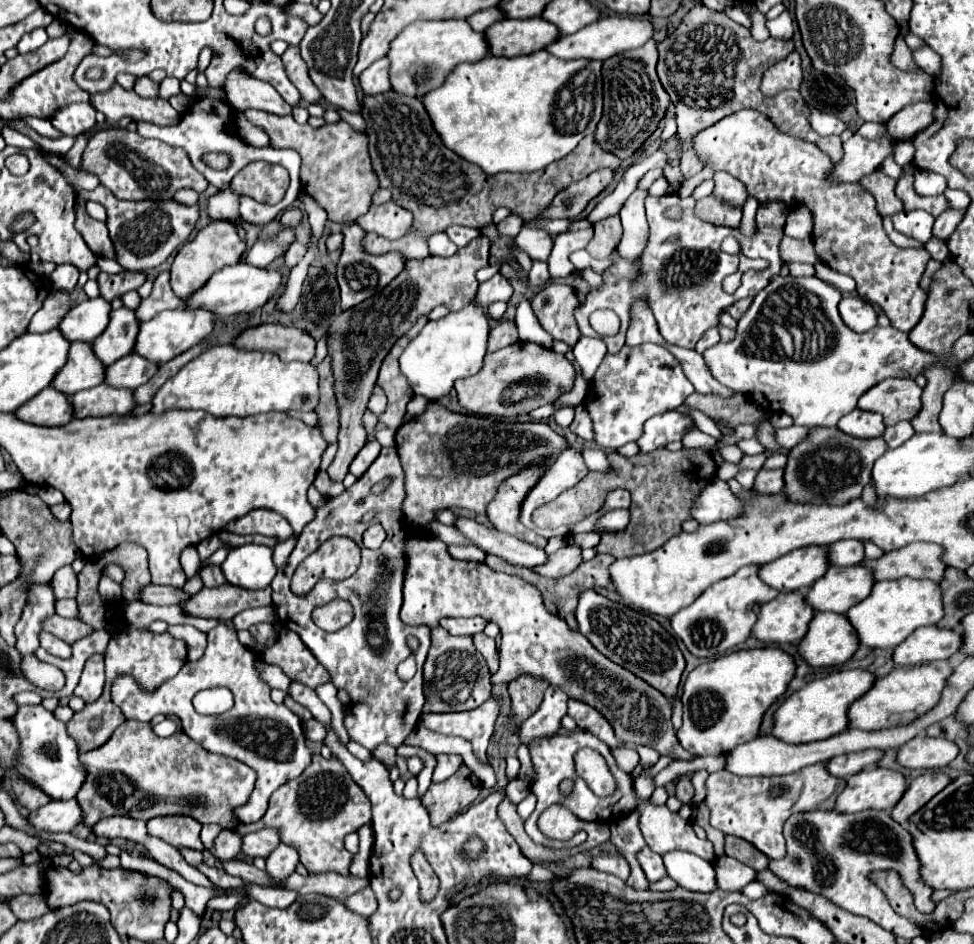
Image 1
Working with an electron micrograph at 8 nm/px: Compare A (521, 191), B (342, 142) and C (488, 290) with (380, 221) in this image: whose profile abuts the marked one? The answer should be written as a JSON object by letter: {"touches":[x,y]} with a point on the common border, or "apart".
{"A":{"touches":[413,219]},"B":{"touches":[364,213]},"C":"apart"}

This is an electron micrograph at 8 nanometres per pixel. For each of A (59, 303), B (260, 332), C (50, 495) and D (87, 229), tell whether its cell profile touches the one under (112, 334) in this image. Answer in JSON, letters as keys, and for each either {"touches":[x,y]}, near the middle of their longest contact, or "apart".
{"A":"apart","B":"apart","C":"apart","D":"apart"}

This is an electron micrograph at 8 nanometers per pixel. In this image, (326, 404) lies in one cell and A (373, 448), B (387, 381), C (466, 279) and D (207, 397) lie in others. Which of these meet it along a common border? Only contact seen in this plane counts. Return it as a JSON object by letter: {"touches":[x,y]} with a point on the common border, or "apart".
{"A":"apart","B":"apart","C":{"touches":[333,397]},"D":{"touches":[317,388]}}

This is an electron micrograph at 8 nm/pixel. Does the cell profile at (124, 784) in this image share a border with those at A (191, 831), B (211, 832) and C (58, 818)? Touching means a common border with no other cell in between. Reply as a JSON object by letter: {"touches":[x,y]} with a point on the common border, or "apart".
{"A":{"touches":[176,814]},"B":{"touches":[214,823]},"C":{"touches":[80,809]}}

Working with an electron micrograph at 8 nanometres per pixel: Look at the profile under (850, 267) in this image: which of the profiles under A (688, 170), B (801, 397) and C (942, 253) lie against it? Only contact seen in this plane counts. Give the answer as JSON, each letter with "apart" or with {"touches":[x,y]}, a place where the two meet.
{"A":{"touches":[695,155]},"B":{"touches":[898,329]},"C":{"touches":[928,253]}}

